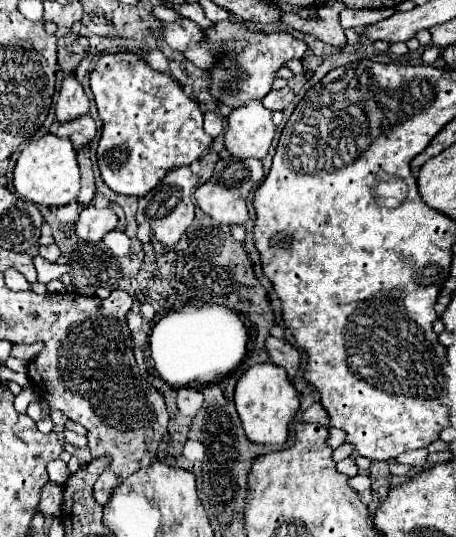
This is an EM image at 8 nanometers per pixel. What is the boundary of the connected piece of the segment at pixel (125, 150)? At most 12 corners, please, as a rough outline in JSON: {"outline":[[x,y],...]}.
{"outline":[[137,53],[91,91],[103,181],[143,197],[203,153],[203,113]]}

